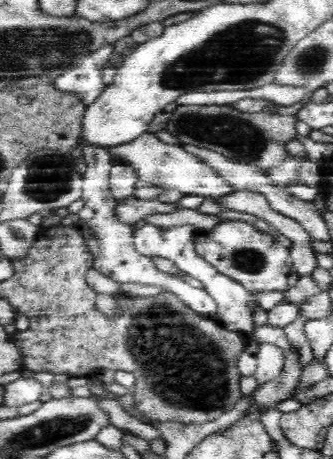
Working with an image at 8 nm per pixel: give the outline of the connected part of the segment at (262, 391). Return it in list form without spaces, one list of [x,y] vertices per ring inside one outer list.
[[[290,347],[290,350],[285,353],[285,367],[283,367],[281,373],[273,381],[267,381],[265,385],[258,385],[257,389],[253,391],[255,392],[253,399],[257,399],[255,407],[261,413],[269,407],[275,407],[276,403],[285,400],[293,390],[296,390],[297,382],[302,376],[302,370],[299,368],[297,359],[299,359],[299,356]]]

